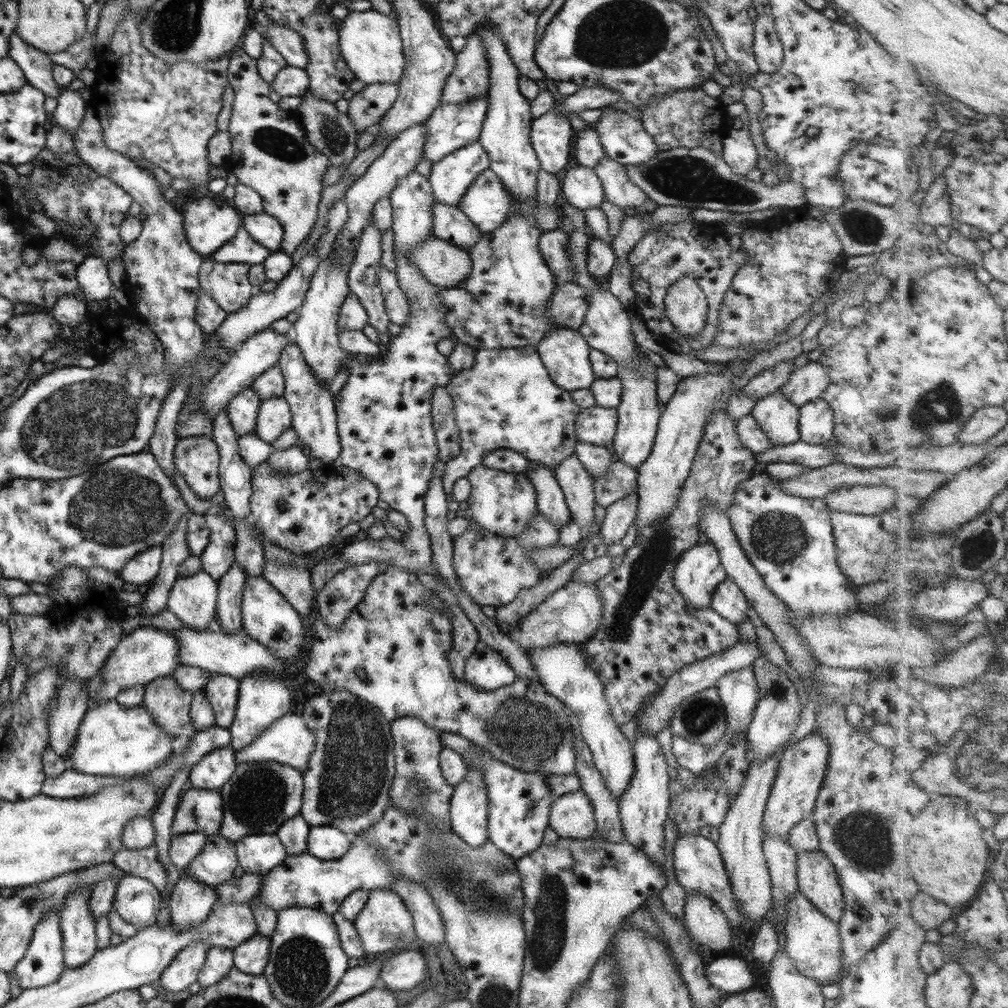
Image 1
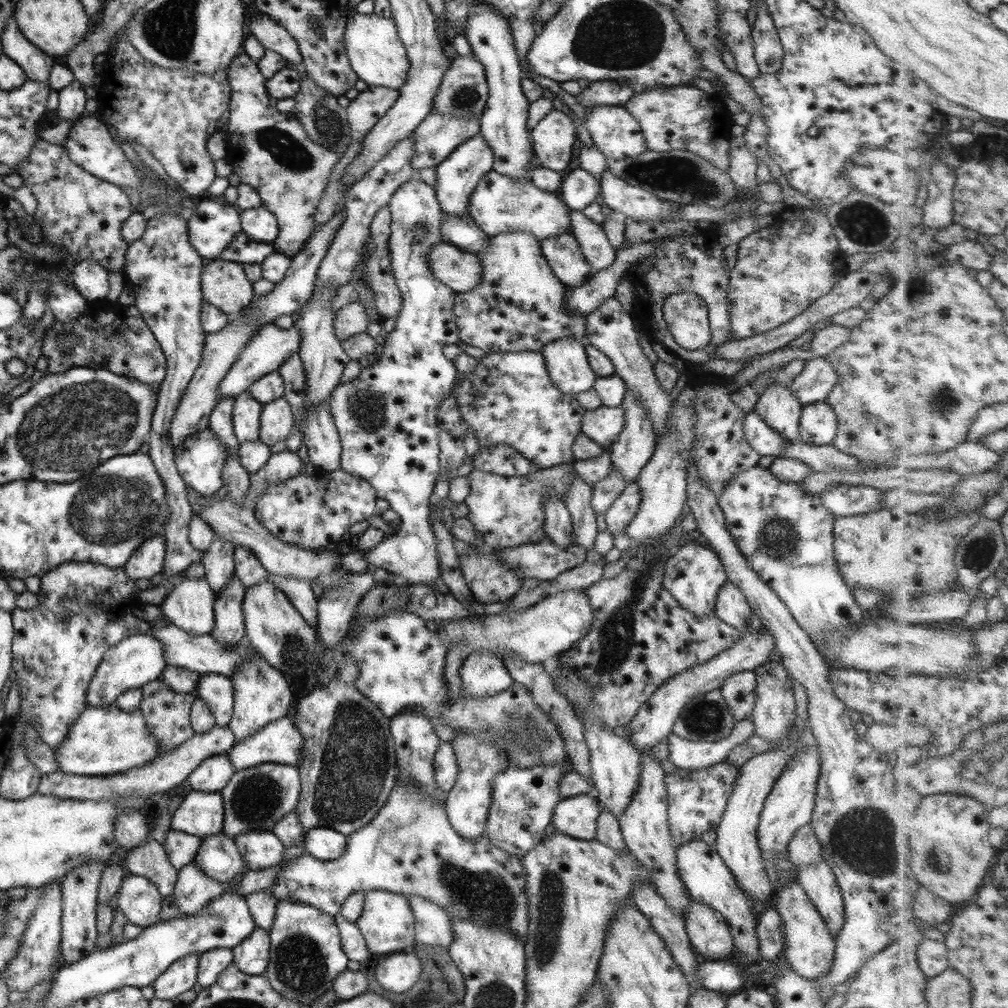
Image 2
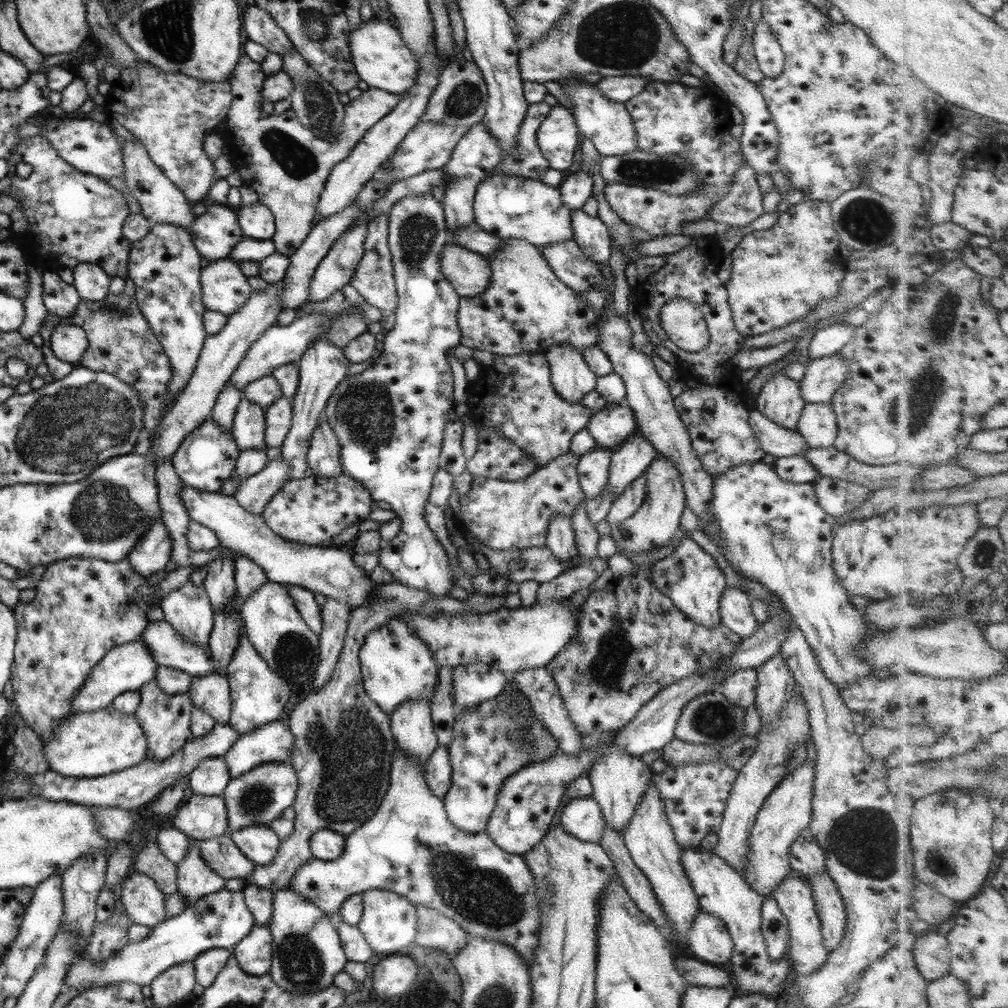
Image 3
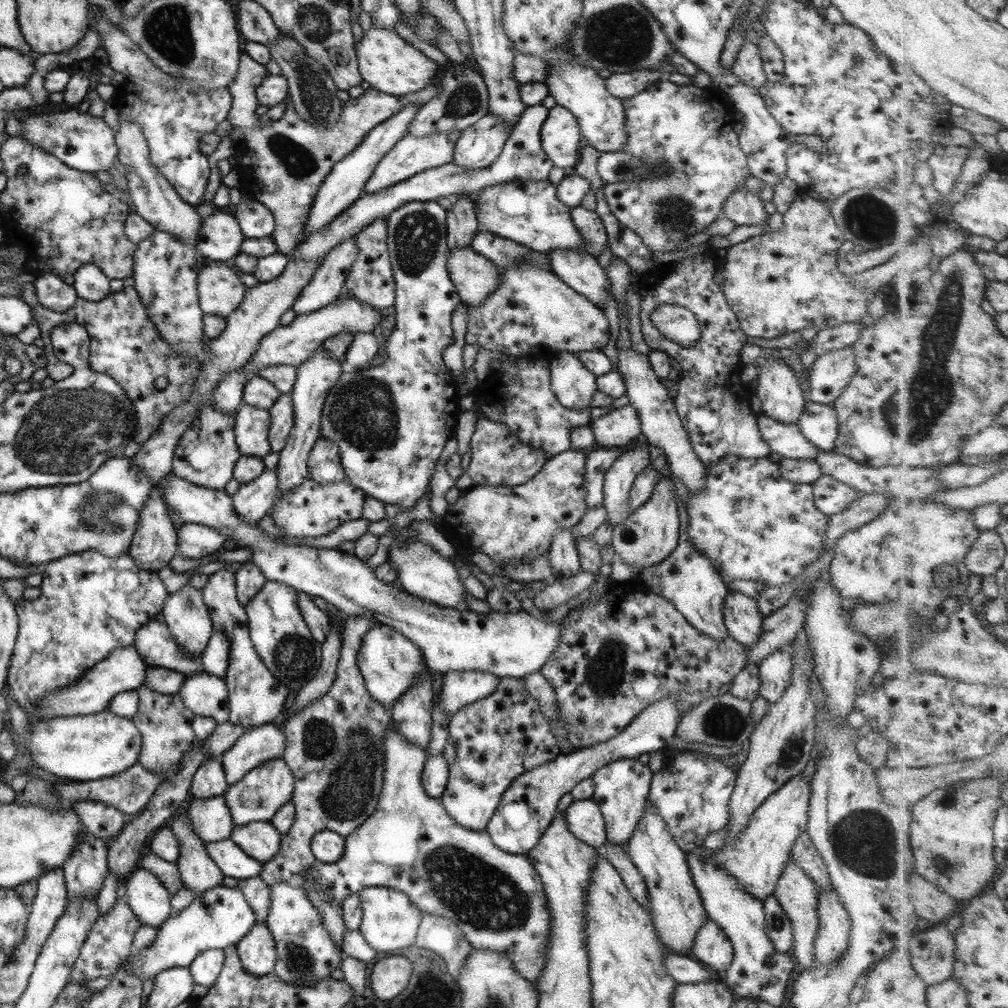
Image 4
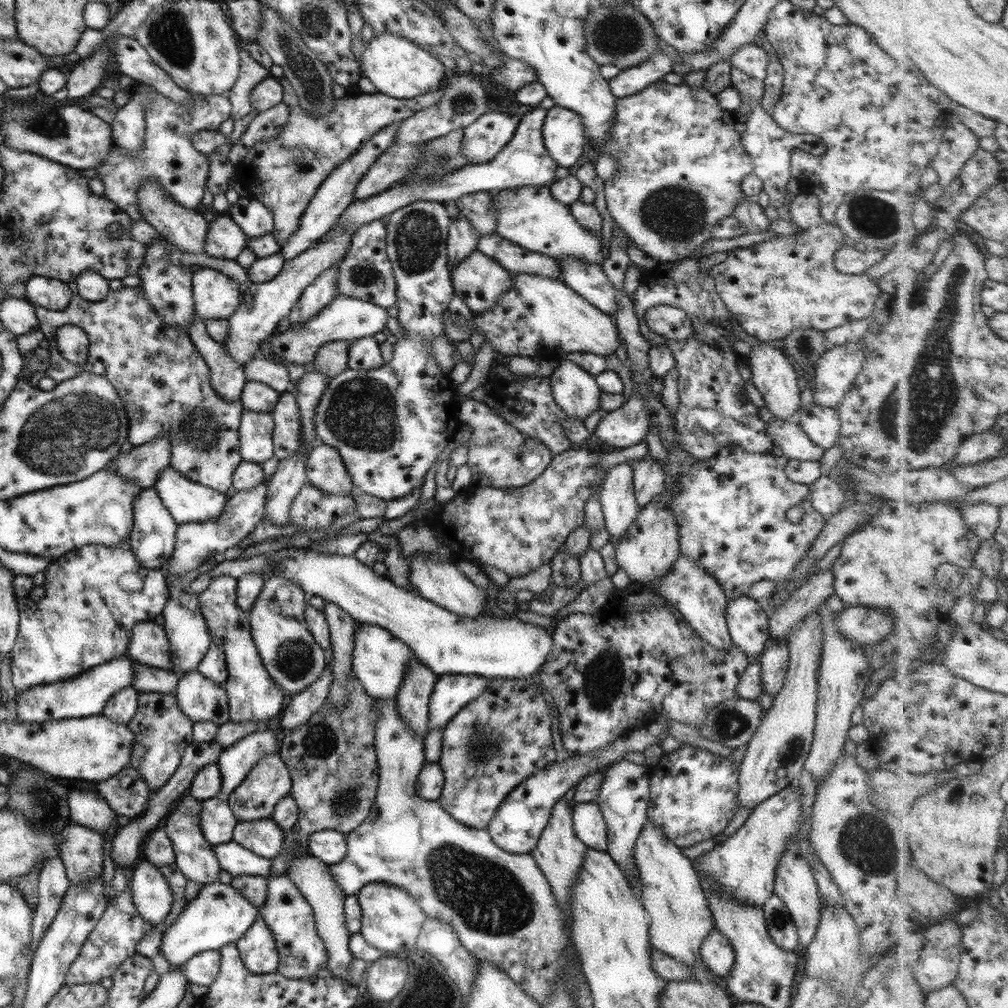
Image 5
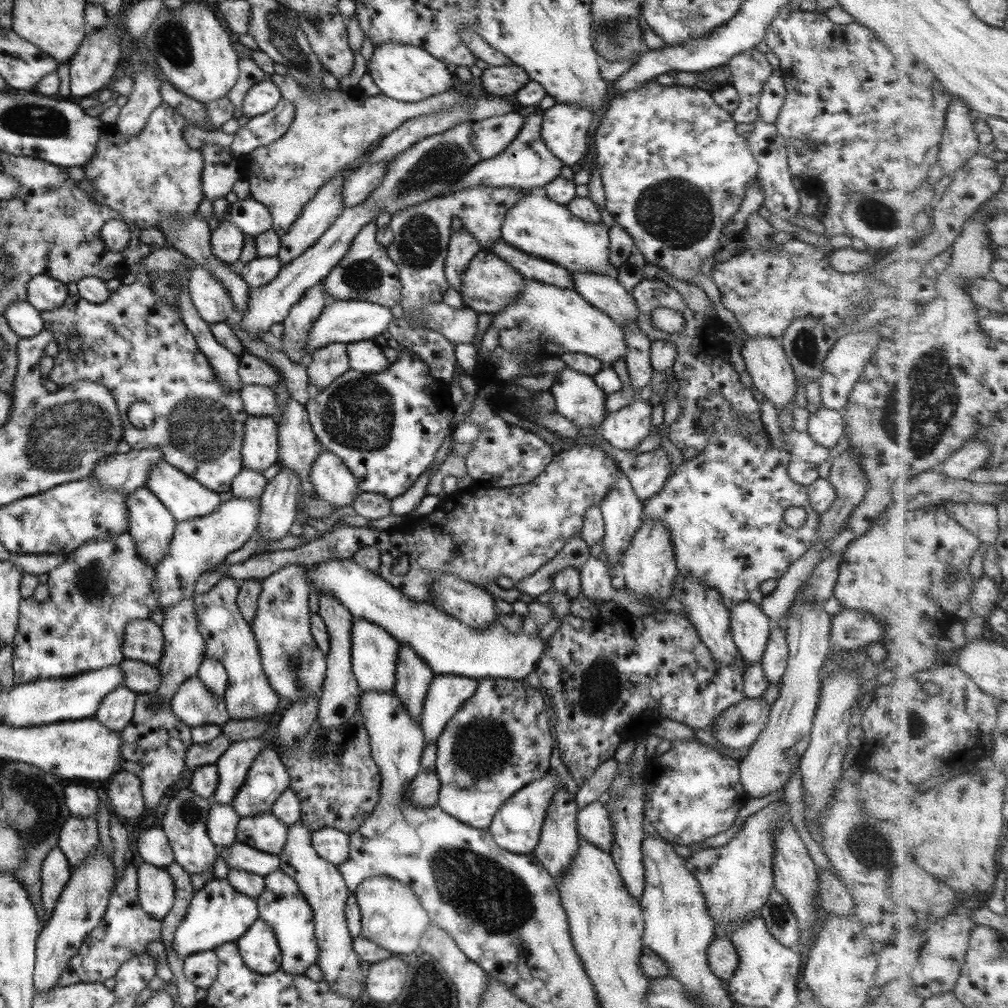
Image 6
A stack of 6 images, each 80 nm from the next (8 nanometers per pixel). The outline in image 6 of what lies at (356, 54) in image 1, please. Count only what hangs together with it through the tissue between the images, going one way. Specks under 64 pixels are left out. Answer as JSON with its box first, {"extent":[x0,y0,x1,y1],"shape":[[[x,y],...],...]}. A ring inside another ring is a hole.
{"extent":[366,41,453,103],"shape":[[[387,41],[373,46],[372,57],[366,64],[366,74],[371,77],[381,94],[409,103],[451,90],[453,74],[445,66],[445,63],[433,58],[422,48]]]}

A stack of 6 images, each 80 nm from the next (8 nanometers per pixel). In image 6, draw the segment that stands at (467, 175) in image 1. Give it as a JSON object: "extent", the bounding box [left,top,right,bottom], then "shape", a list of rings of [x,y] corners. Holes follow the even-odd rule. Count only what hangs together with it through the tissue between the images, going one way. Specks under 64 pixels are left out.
{"extent":[444,111,524,291],"shape":[[[514,111],[473,121],[470,139],[477,154],[487,160],[505,150],[515,140],[523,123],[524,117]],[[464,228],[455,232],[451,231],[444,260],[444,274],[450,291],[459,291],[461,274],[468,267],[473,255],[480,249],[473,235]]]}

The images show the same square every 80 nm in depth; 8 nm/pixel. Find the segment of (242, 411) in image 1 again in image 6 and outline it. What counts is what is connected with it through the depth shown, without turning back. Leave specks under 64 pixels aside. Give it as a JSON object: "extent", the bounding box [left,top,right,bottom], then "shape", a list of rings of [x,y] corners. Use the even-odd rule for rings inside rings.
{"extent":[240,417,278,474],"shape":[[[271,417],[245,418],[240,450],[242,467],[263,474],[278,460],[277,425]]]}

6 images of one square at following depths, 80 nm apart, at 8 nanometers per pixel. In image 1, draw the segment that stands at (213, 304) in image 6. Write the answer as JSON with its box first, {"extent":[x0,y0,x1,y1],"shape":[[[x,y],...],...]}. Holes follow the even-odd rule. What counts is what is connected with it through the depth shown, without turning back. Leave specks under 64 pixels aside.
{"extent":[198,258,254,313],"shape":[[[203,258],[198,270],[200,291],[215,300],[225,313],[237,312],[247,305],[254,292],[247,281],[248,268],[249,264],[218,263]]]}

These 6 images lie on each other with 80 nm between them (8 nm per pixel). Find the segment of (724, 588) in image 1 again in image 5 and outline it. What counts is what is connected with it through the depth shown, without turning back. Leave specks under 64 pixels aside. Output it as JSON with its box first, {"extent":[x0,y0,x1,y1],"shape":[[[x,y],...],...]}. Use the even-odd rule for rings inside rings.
{"extent":[725,597,768,661],"shape":[[[751,597],[728,600],[725,611],[728,635],[749,661],[755,661],[768,642],[768,616]]]}

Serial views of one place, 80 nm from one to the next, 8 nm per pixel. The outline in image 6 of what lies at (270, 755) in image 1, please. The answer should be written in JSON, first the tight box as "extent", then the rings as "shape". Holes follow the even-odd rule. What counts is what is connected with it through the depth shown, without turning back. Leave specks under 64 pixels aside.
{"extent":[213,736,265,805],"shape":[[[261,736],[232,742],[218,757],[214,765],[217,770],[217,788],[213,792],[213,801],[219,805],[231,805],[231,801],[244,780],[251,761],[257,756],[259,749],[265,747]]]}

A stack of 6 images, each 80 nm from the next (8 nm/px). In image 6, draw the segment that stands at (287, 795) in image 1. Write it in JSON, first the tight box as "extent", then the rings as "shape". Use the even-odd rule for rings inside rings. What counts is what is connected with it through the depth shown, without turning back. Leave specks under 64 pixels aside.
{"extent":[231,746,289,818],"shape":[[[272,746],[259,749],[251,761],[247,777],[231,801],[239,818],[267,813],[273,802],[289,787],[289,776]]]}

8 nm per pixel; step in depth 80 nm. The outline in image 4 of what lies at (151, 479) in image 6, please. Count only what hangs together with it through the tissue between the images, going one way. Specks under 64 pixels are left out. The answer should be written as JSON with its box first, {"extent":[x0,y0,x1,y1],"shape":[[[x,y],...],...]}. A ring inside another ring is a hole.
{"extent":[162,472,559,679],"shape":[[[169,472],[168,475],[165,477],[164,485],[162,486],[162,498],[164,498],[164,502],[166,502],[166,506],[170,508],[170,510],[174,510],[176,512],[176,516],[183,524],[200,524],[205,525],[206,527],[214,528],[218,530],[218,533],[221,533],[224,536],[224,540],[233,540],[233,542],[239,542],[239,546],[237,548],[251,548],[249,562],[253,565],[257,566],[258,569],[261,571],[261,574],[266,578],[267,581],[273,581],[278,583],[286,584],[291,588],[294,588],[298,592],[303,592],[309,595],[311,598],[317,596],[317,598],[323,598],[327,605],[331,605],[341,612],[343,616],[364,616],[365,618],[370,618],[374,620],[374,622],[378,622],[383,627],[391,627],[394,628],[399,634],[403,635],[413,646],[416,646],[421,653],[422,659],[426,664],[427,670],[430,674],[435,672],[446,673],[449,671],[465,671],[465,670],[478,670],[479,672],[490,672],[493,676],[497,676],[499,679],[503,677],[512,678],[512,679],[521,679],[528,674],[533,672],[538,672],[538,670],[545,664],[545,660],[552,656],[553,649],[557,646],[559,642],[559,621],[551,621],[551,623],[540,619],[542,611],[534,613],[527,613],[524,610],[520,609],[519,612],[500,612],[500,611],[489,611],[489,613],[480,613],[477,614],[473,611],[466,610],[466,609],[452,609],[452,608],[445,608],[440,607],[439,605],[434,605],[433,603],[426,603],[418,597],[414,597],[411,593],[408,593],[403,587],[395,587],[393,583],[385,583],[381,580],[378,580],[375,575],[373,575],[373,570],[370,569],[365,565],[365,563],[361,560],[358,560],[354,555],[343,553],[339,550],[334,549],[325,549],[325,548],[315,548],[315,547],[307,547],[306,545],[293,545],[293,544],[285,544],[285,543],[277,543],[278,539],[270,539],[267,535],[263,535],[261,531],[257,530],[255,526],[257,522],[244,522],[236,516],[235,511],[232,507],[232,500],[230,499],[231,496],[227,495],[224,490],[216,491],[210,488],[205,487],[198,487],[195,484],[187,482],[185,479],[178,477],[176,474]]]}

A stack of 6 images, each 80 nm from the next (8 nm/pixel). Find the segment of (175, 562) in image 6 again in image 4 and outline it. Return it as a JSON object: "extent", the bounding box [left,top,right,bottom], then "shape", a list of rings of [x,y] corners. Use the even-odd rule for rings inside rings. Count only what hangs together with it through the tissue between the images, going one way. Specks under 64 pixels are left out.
{"extent":[176,470,276,560],"shape":[[[264,470],[255,480],[239,485],[230,497],[236,516],[244,522],[258,522],[274,504],[276,472]],[[200,524],[179,525],[176,530],[176,550],[187,560],[197,560],[223,548],[224,536],[211,527]]]}

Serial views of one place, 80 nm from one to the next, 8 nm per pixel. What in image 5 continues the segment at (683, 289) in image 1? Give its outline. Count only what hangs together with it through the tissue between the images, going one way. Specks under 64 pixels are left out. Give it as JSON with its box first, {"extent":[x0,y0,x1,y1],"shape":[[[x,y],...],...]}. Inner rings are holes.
{"extent":[644,305,693,342],"shape":[[[659,305],[649,308],[644,320],[653,333],[675,342],[683,342],[693,332],[687,314],[673,306]]]}

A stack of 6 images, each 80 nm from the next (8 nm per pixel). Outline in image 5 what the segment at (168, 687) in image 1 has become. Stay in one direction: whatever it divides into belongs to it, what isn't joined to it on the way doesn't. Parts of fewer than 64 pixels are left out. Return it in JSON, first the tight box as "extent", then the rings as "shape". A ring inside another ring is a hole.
{"extent":[126,693,194,793],"shape":[[[137,693],[135,714],[126,724],[133,739],[128,767],[141,775],[149,793],[157,793],[157,789],[163,787],[179,767],[182,752],[188,743],[193,741],[193,725],[194,723],[177,708],[172,693]]]}

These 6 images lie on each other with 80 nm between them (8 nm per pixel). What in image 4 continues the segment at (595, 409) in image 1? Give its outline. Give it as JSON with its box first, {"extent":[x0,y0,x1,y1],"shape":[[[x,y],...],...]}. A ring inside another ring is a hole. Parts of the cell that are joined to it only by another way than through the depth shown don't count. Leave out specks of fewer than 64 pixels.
{"extent":[590,405,641,448],"shape":[[[623,405],[590,421],[596,447],[626,448],[641,441],[639,418],[631,405]]]}

